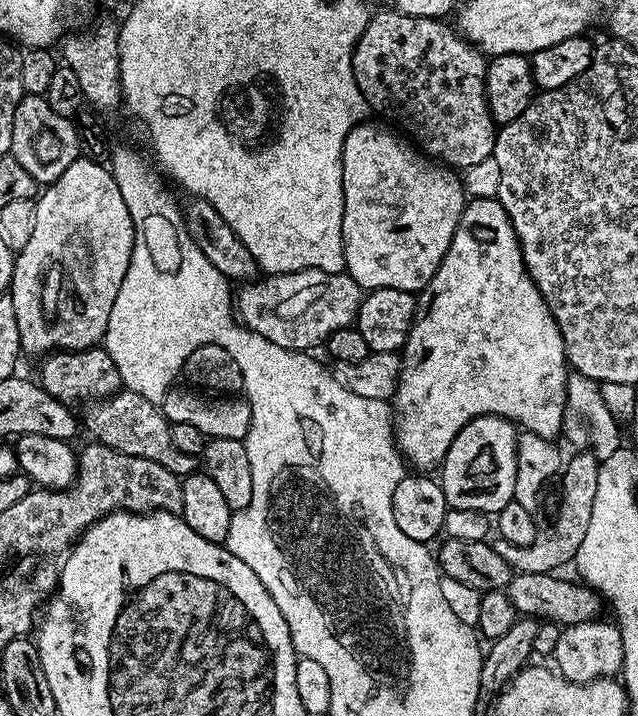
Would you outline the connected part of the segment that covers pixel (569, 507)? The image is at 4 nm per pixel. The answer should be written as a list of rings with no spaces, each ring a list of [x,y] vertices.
[[[580,450],[572,455],[576,456],[570,457],[569,460],[567,457],[562,468],[562,475],[559,477],[559,480],[561,479],[560,509],[557,510],[552,525],[549,528],[541,527],[537,531],[534,542],[530,542],[530,546],[514,546],[502,539],[495,541],[496,553],[516,572],[555,573],[560,570],[556,568],[562,567],[563,564],[571,565],[576,559],[582,538],[585,537],[587,527],[590,525],[601,461],[597,453],[591,450]]]

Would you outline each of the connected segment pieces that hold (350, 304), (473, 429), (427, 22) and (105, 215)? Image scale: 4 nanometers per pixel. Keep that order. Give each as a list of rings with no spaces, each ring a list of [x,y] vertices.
[[[307,268],[301,272],[285,272],[272,274],[263,280],[257,278],[245,283],[244,288],[235,293],[234,312],[244,327],[249,328],[254,334],[274,342],[274,346],[296,350],[312,350],[315,344],[323,345],[334,330],[351,328],[355,325],[356,315],[360,309],[362,289],[353,276],[347,271],[327,272],[317,268]]]
[[[479,416],[471,420],[450,442],[450,450],[446,450],[444,462],[438,472],[441,488],[449,509],[461,508],[464,512],[501,512],[505,506],[513,503],[516,494],[516,441],[518,439],[517,425],[500,416]]]
[[[395,10],[387,11],[380,12],[377,16],[376,13],[369,15],[366,30],[362,30],[362,38],[358,38],[356,49],[352,55],[354,78],[356,79],[358,90],[364,95],[365,105],[371,111],[373,108],[378,115],[385,116],[385,118],[380,117],[385,121],[397,120],[409,132],[407,135],[414,141],[415,147],[419,148],[425,156],[439,162],[441,165],[451,166],[456,170],[463,170],[474,166],[474,162],[482,162],[487,156],[491,156],[496,145],[498,125],[490,114],[488,103],[486,102],[486,94],[484,93],[484,79],[486,78],[486,70],[488,69],[488,60],[486,59],[485,53],[481,52],[475,44],[469,44],[451,23],[445,22],[443,19],[414,18],[413,16],[404,16]]]
[[[92,158],[75,160],[62,178],[39,193],[30,242],[15,253],[10,295],[18,318],[20,347],[25,353],[33,352],[37,358],[54,352],[97,347],[104,339],[110,309],[114,307],[114,298],[118,298],[118,290],[122,290],[122,278],[126,278],[130,266],[134,246],[130,210],[126,210],[122,190],[118,190],[118,182],[114,182],[111,171],[100,164],[103,163]]]

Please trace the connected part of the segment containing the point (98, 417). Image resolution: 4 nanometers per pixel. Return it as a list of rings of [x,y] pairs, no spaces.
[[[127,390],[115,392],[105,400],[97,400],[87,405],[88,413],[82,416],[82,424],[88,427],[93,441],[105,444],[122,454],[134,454],[134,458],[150,458],[150,462],[158,462],[158,466],[166,466],[178,477],[186,477],[197,471],[197,457],[182,454],[170,439],[172,425],[160,411],[142,394],[134,394]]]

